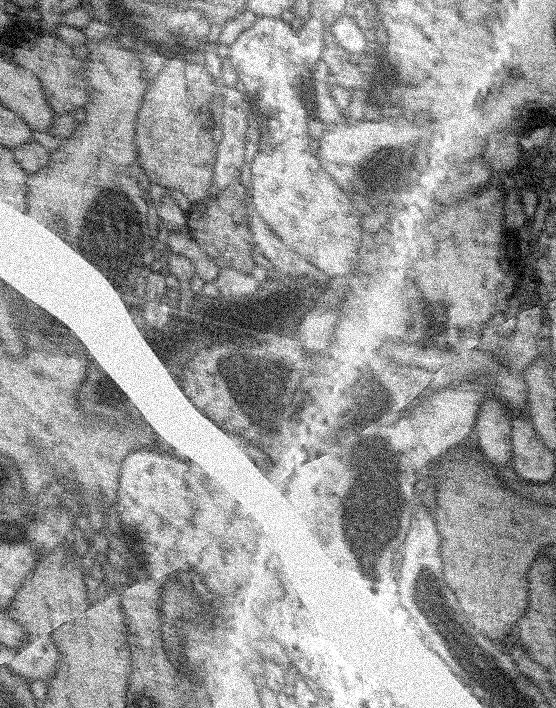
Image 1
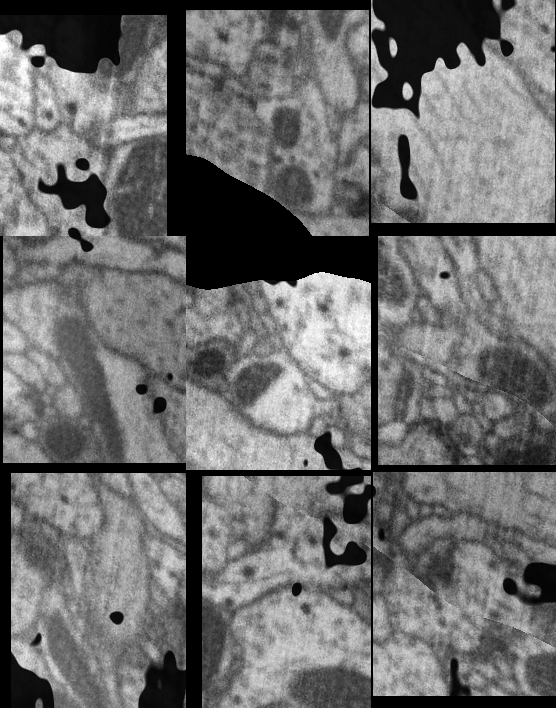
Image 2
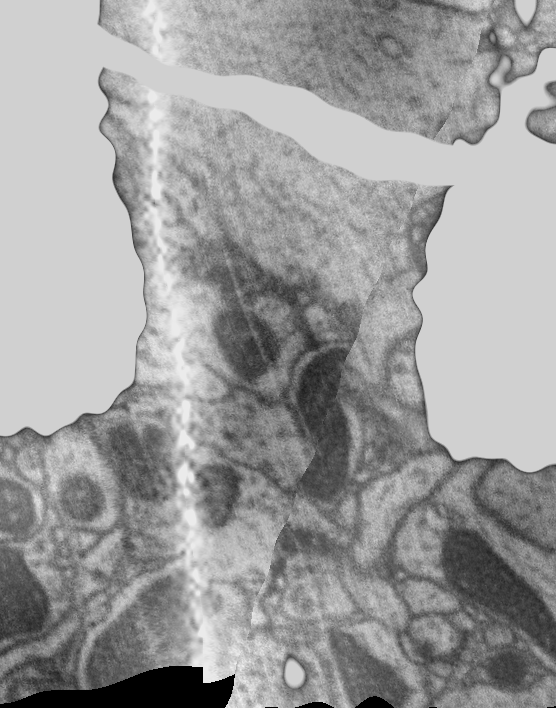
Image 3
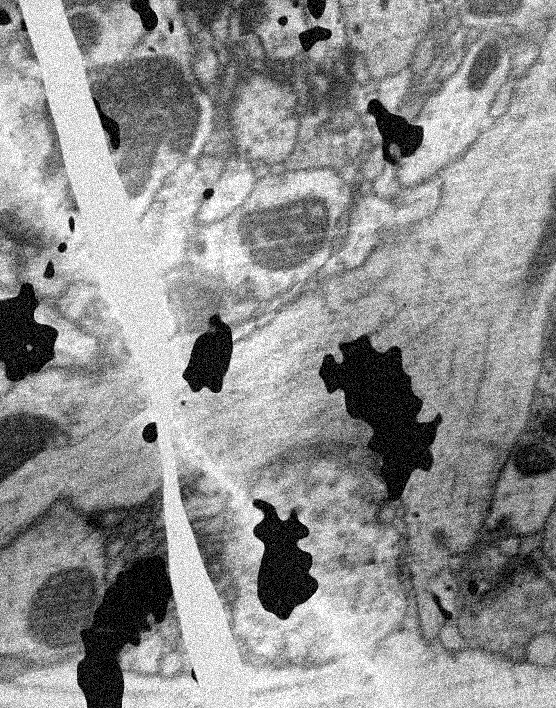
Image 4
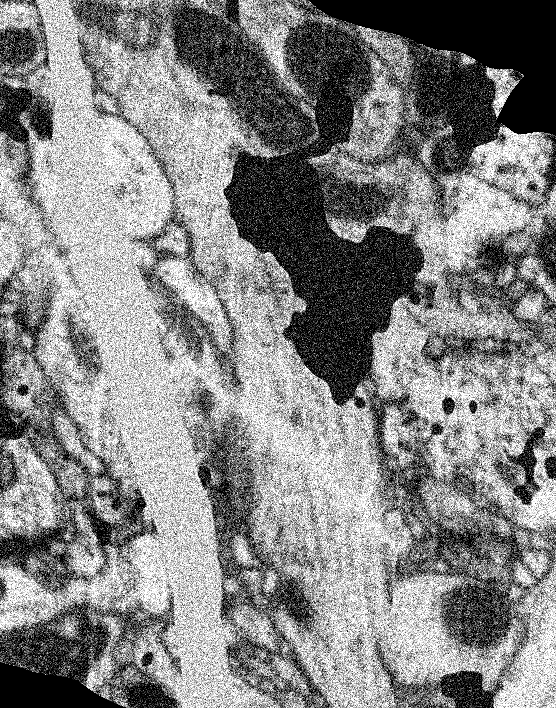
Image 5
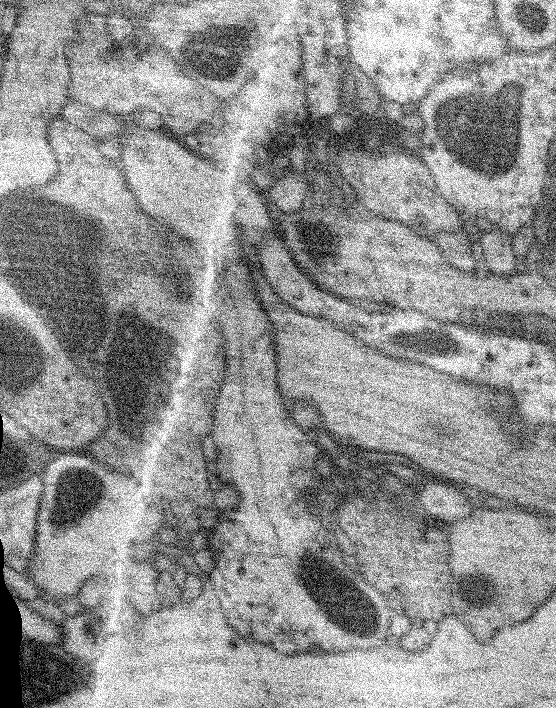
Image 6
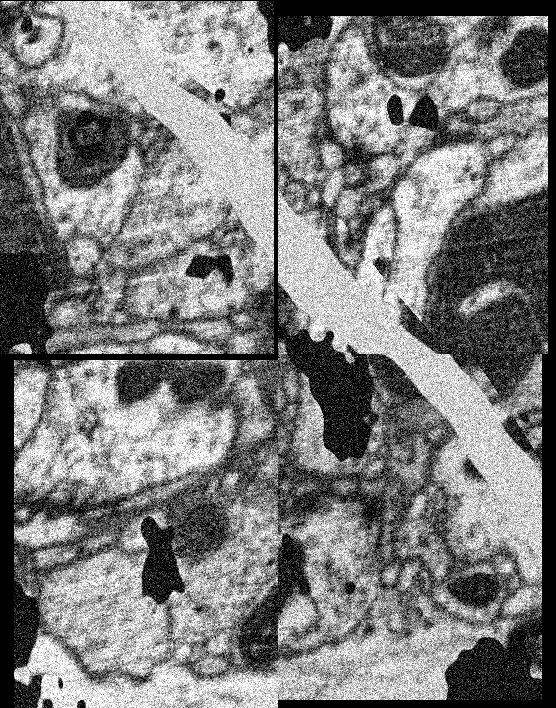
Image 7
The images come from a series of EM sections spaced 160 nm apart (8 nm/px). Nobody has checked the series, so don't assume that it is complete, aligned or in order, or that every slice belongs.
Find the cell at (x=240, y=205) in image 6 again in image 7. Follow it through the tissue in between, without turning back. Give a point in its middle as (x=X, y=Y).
(x=378, y=243)

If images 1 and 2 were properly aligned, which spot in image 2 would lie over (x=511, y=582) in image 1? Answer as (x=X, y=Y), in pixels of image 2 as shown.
(x=147, y=356)

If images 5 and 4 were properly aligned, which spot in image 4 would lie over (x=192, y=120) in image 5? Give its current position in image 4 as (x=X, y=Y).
(x=482, y=213)

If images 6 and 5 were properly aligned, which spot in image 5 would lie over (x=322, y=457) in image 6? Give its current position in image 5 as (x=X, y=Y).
(x=384, y=391)

